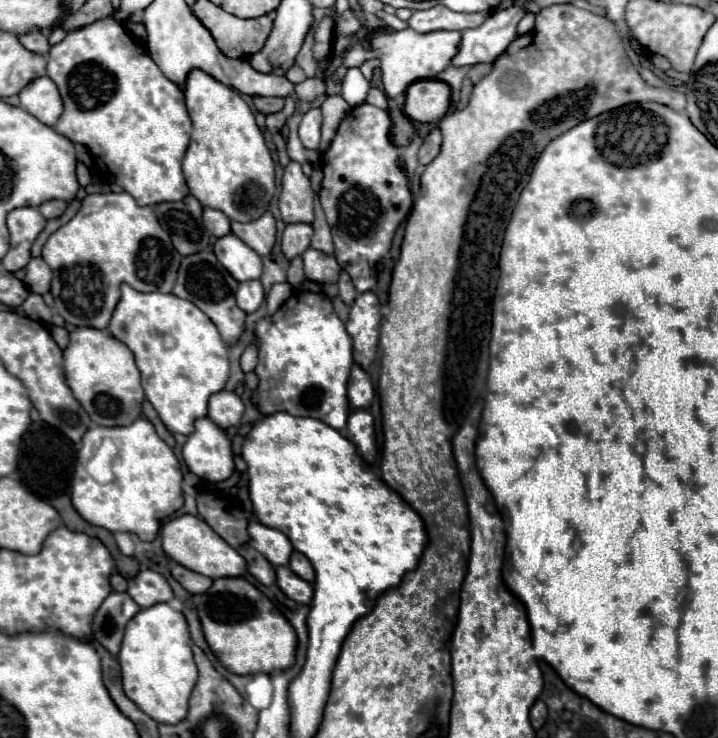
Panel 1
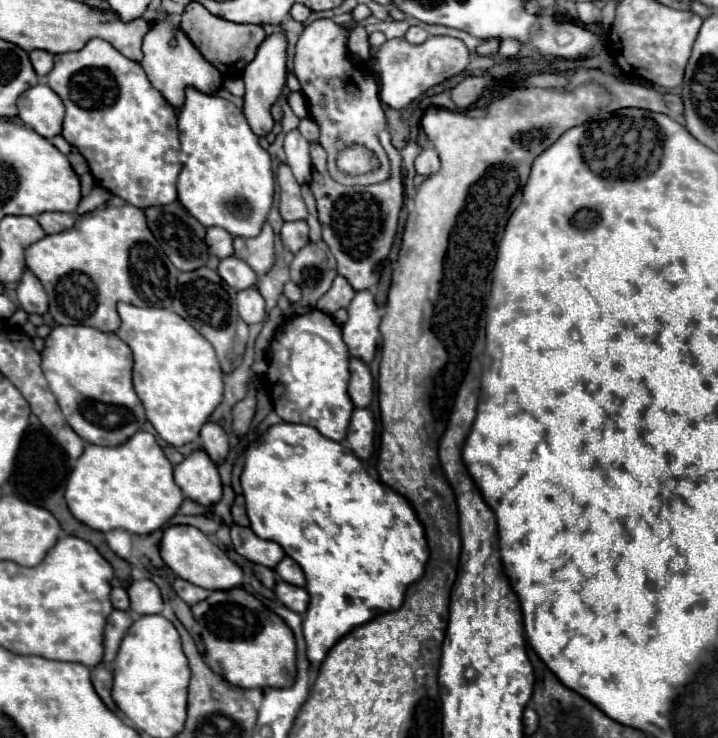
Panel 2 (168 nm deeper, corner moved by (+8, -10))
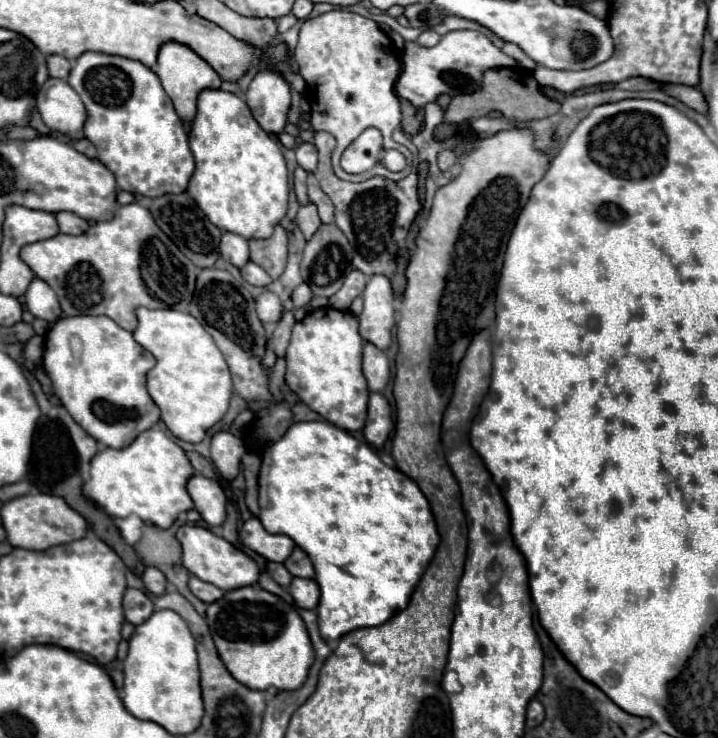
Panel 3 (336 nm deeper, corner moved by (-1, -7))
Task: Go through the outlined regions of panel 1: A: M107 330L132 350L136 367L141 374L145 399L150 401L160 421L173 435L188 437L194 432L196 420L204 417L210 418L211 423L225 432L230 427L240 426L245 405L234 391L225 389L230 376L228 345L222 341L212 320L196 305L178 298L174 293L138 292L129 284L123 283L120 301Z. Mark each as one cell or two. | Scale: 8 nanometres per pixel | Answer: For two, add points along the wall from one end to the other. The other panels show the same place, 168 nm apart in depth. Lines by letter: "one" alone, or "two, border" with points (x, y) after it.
A: two, border (224, 389), (216, 392), (208, 400), (207, 416)

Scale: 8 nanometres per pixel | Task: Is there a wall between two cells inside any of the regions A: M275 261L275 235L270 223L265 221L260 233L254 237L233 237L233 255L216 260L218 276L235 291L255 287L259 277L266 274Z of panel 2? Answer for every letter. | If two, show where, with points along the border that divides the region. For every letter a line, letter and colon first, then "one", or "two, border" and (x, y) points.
A: two, border (233, 255), (239, 257), (259, 276)

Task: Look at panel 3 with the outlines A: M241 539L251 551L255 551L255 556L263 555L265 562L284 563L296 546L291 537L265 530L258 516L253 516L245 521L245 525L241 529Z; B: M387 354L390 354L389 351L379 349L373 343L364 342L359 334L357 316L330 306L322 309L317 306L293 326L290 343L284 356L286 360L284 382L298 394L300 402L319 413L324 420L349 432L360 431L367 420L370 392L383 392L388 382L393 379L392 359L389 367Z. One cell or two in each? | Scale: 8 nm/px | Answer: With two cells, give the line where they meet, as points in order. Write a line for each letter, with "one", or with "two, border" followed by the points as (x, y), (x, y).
A: one
B: two, border (364, 342), (361, 355), (361, 370), (366, 380), (367, 388), (370, 391)

